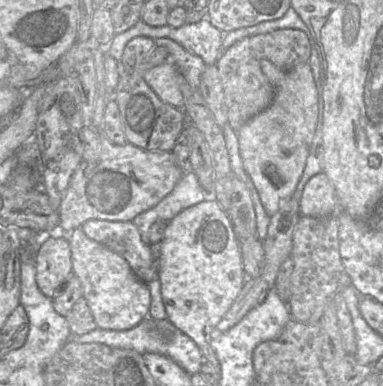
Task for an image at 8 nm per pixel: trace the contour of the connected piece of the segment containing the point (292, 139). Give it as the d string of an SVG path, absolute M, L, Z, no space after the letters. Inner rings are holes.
M262 59L260 67L275 89L274 100L236 134L244 170L271 217L278 211L280 202L293 195L303 174L318 125L319 95L309 63L285 71Z

